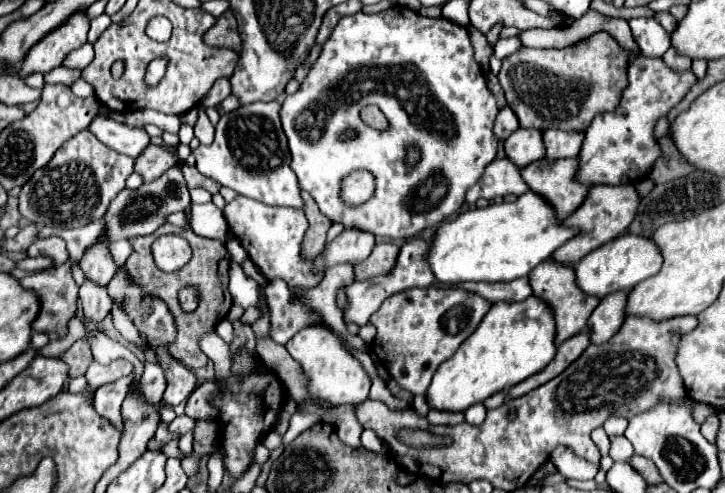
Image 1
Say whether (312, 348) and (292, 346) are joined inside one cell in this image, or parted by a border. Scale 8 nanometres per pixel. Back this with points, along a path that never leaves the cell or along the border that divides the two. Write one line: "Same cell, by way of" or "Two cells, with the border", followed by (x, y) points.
Same cell, by way of (302, 346)

